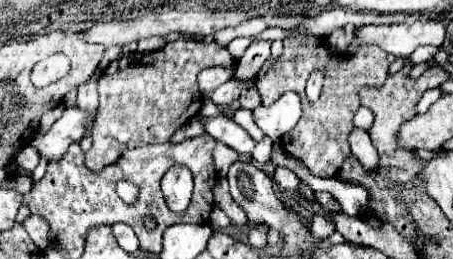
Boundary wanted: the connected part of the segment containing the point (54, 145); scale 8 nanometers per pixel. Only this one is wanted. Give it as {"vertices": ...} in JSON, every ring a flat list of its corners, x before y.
{"vertices":[[69,107,47,133,39,131,35,135,35,141,31,141,31,147,39,153,39,157,47,159,49,163,59,161,59,157,63,157,63,153,71,143,83,139,85,123,87,123,87,113,83,113,77,107]]}

